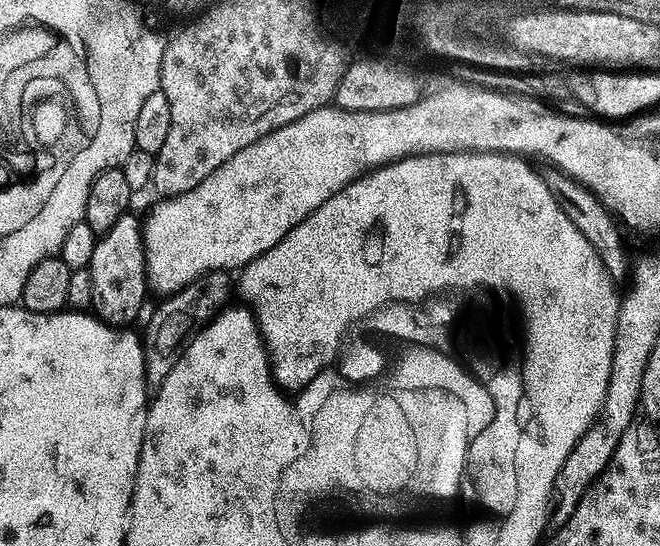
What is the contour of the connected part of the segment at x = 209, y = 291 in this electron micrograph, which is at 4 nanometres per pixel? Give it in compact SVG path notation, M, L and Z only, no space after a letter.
M207 272L202 279L194 281L180 292L173 292L156 308L156 313L148 320L148 329L142 332L142 343L144 346L144 381L147 382L149 389L155 390L159 388L162 382L166 382L166 374L170 374L170 370L174 370L174 366L178 362L181 352L184 350L184 345L200 331L204 325L216 319L216 315L224 311L229 303L228 295L234 292L234 284L228 281L229 273L222 272Z

